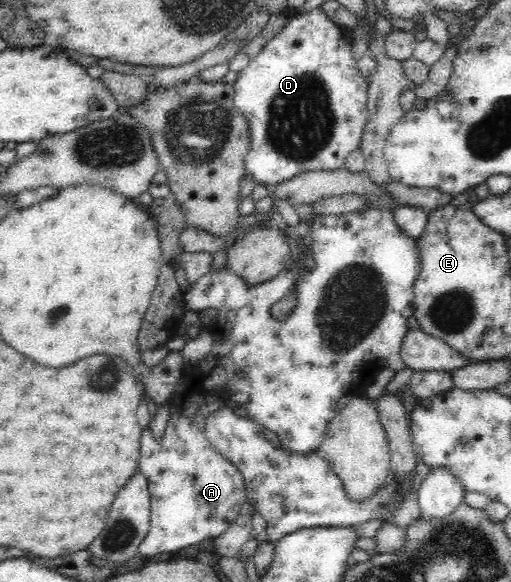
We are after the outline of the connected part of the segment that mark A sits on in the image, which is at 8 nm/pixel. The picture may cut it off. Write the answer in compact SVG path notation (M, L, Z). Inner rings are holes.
M359 208L357 211L345 213L335 216L321 216L313 219L311 224L312 232L312 254L314 256L316 266L309 273L307 269L304 270L304 275L298 277L296 257L294 257L294 263L290 269L280 272L277 276L274 276L271 280L256 284L249 285L247 280L241 279L237 273L227 269L227 266L221 268L215 268L213 266L206 270L206 273L197 280L197 282L186 290L185 302L186 309L191 311L203 311L208 308L213 308L219 315L212 323L210 328L211 333L215 336L213 342L213 351L209 354L207 360L201 363L199 367L187 369L184 372L185 381L180 390L169 398L169 407L171 407L171 416L169 416L169 423L157 440L151 439L148 434L145 434L143 440L141 440L141 450L139 450L139 472L146 478L148 482L148 489L151 499L151 518L150 518L150 530L143 542L139 545L137 551L136 561L142 561L146 563L147 560L152 560L154 557L163 557L165 554L171 554L171 552L177 552L182 548L186 548L193 544L196 544L204 538L218 537L222 532L225 532L227 528L231 527L231 524L235 522L235 518L243 504L246 503L246 488L241 476L241 473L227 460L223 458L221 454L213 448L213 445L206 440L205 434L203 434L203 424L208 414L211 414L218 407L228 406L231 407L234 404L242 404L247 412L250 414L249 418L255 421L255 423L273 431L279 438L281 446L295 451L295 453L308 453L312 450L318 449L322 443L324 432L329 426L332 418L343 410L347 403L351 400L351 397L363 397L366 395L365 388L369 382L383 369L391 369L398 373L400 370L406 368L405 362L401 357L401 346L406 340L407 334L410 332L408 328L409 318L413 314L413 304L415 299L414 282L421 272L421 260L420 250L417 246L416 239L409 238L403 231L398 229L398 226L394 221L394 213L389 208ZM290 289L295 289L299 303L296 310L290 315L285 322L278 322L272 318L271 308L273 305L285 296L285 293Z

